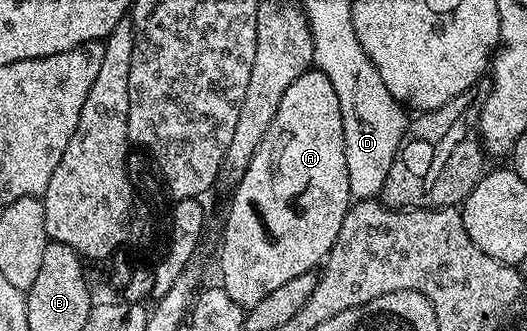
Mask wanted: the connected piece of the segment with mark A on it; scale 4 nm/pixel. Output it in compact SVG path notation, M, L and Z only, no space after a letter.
M309 68L304 74L297 76L297 80L293 80L293 84L289 84L285 96L281 96L281 104L277 107L277 116L273 116L273 124L269 124L269 132L265 132L265 140L261 140L253 160L249 160L249 168L245 172L245 176L241 176L241 180L235 185L230 198L231 207L227 210L227 223L223 226L223 243L219 246L219 274L223 277L221 279L223 290L229 292L229 297L237 300L239 306L253 307L259 301L265 300L265 296L269 296L269 292L281 288L281 284L286 284L297 276L310 274L316 268L322 267L327 253L331 251L337 240L337 232L341 232L341 224L345 220L347 209L353 204L349 192L349 168L345 160L341 104L337 104L337 92L333 92L333 84L329 84L329 76L325 76L325 72Z

